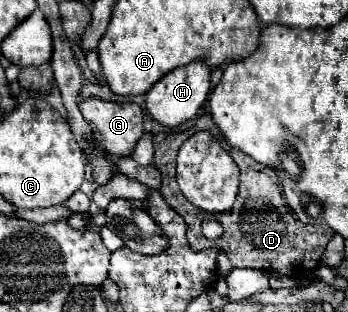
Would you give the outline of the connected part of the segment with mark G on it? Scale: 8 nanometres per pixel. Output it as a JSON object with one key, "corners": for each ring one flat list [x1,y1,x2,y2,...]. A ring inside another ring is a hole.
{"corners":[[88,97,84,101,80,101,80,111,84,115,84,119,88,121,88,125,92,125,92,133,94,139,110,153,110,155,130,155,138,143,138,139,142,137,144,129,142,129,142,121,144,121,144,113,140,109,140,105,136,103,114,103,114,101,104,101,98,97]]}

